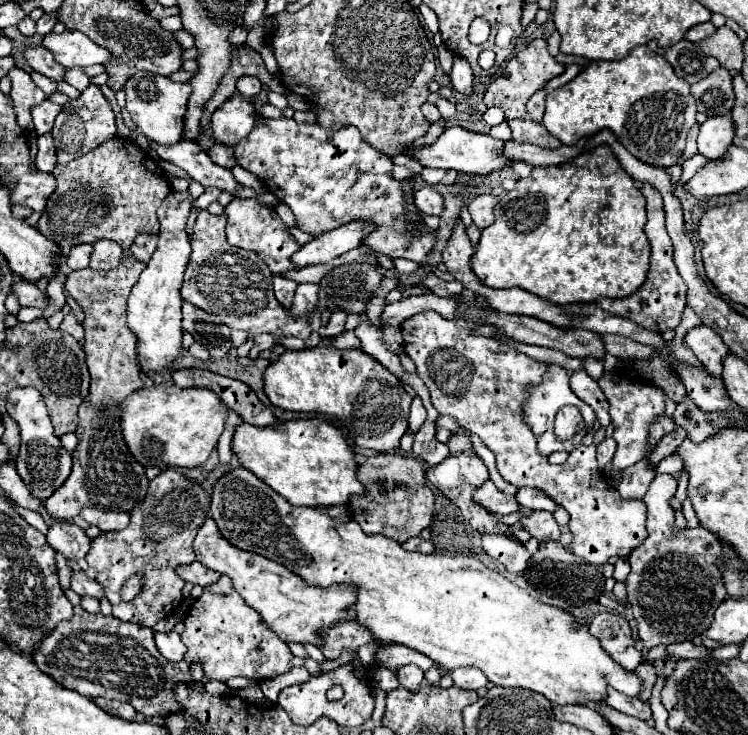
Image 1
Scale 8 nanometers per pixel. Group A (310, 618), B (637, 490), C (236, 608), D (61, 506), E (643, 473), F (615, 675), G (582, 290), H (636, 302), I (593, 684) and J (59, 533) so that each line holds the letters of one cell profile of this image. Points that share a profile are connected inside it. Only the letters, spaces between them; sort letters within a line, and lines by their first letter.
A
B E
C
D
F I
G
H
J

